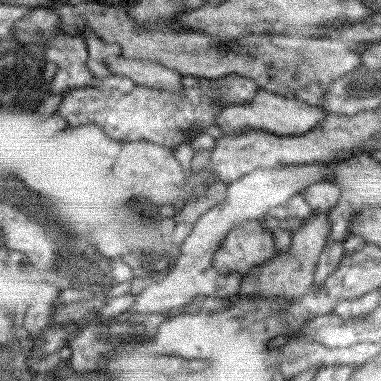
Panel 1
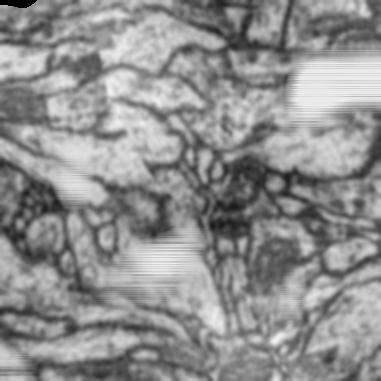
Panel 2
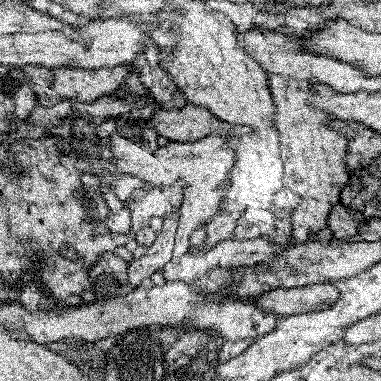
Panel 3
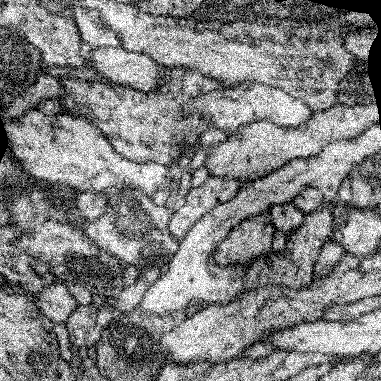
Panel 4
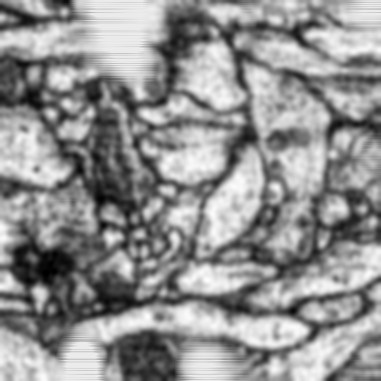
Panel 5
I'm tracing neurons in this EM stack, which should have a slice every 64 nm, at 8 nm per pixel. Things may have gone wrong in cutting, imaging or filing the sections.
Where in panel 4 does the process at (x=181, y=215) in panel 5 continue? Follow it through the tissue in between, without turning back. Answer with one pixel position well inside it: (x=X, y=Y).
(x=215, y=191)

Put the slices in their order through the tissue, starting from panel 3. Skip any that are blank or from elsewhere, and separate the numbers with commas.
3, 5, 2, 4, 1

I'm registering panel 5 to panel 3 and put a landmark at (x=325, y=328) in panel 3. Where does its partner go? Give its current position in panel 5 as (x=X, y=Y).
(x=342, y=344)

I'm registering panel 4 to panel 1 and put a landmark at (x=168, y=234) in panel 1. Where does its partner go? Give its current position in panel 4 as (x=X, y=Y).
(x=166, y=227)

